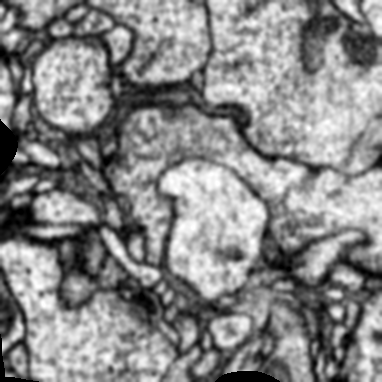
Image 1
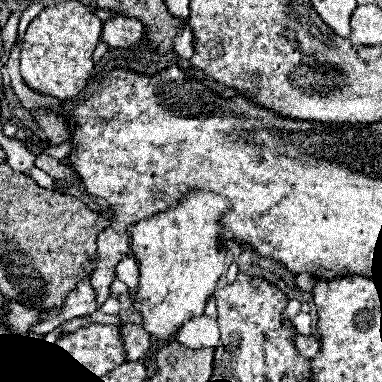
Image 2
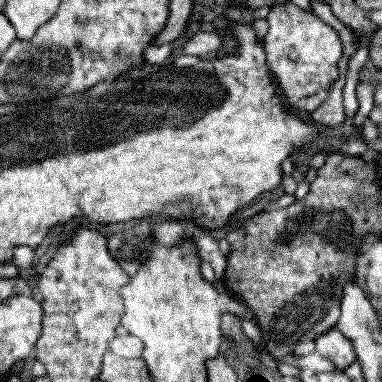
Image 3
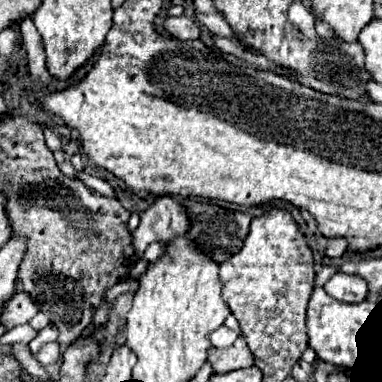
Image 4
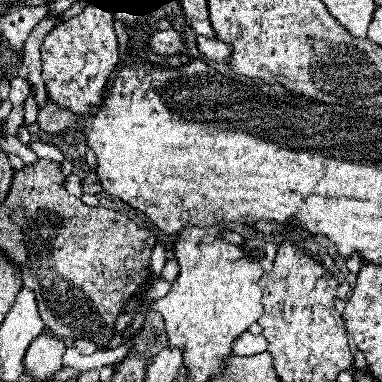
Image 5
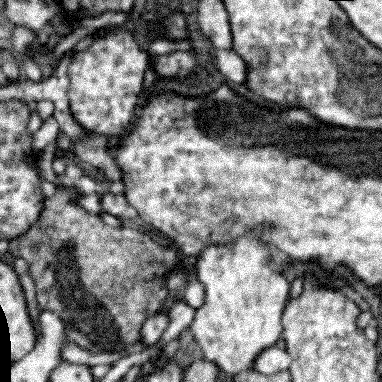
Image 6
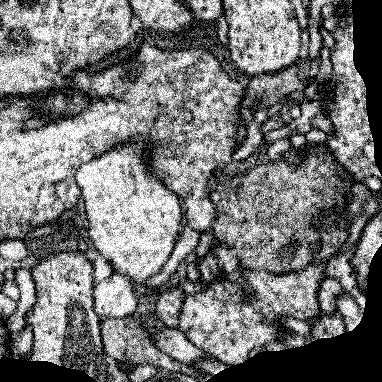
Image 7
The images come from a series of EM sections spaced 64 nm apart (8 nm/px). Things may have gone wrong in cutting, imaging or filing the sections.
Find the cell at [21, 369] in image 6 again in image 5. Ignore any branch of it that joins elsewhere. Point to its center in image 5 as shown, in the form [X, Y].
[2, 356]

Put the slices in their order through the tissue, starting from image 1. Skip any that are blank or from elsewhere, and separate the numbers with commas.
1, 7, 2, 6, 5, 3, 4

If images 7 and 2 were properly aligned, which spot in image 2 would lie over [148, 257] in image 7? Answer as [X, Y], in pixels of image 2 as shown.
[163, 287]

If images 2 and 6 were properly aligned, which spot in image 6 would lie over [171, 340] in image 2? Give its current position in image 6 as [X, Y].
[242, 367]

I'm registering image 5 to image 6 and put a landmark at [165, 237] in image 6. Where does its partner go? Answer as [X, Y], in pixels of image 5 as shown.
[138, 217]

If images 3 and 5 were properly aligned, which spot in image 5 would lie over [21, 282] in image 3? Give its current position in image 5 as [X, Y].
[360, 282]

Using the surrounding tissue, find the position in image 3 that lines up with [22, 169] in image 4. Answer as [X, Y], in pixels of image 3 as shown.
[340, 200]

